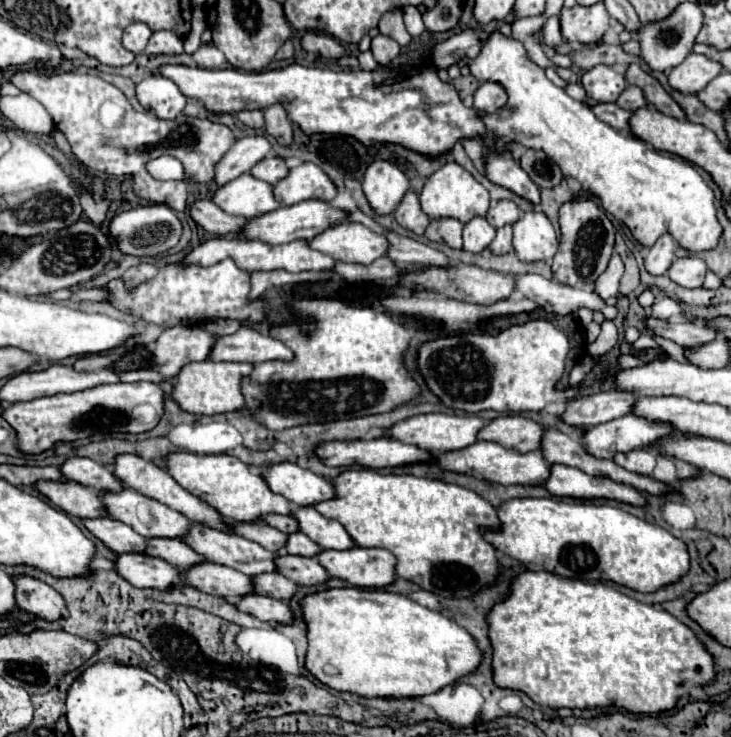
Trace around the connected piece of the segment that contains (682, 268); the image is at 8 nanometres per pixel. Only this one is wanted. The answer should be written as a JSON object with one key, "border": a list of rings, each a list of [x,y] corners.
{"border":[[[687,256],[687,258],[677,258],[667,276],[683,286],[683,288],[701,288],[703,286],[703,280],[705,280],[705,274],[707,274],[707,266],[701,258],[697,256]]]}

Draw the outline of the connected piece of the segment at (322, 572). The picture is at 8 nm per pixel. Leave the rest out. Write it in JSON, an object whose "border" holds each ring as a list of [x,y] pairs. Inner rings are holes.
{"border":[[[285,554],[277,560],[277,572],[301,586],[319,586],[331,578],[331,574],[319,564],[317,558],[303,558],[291,554]]]}

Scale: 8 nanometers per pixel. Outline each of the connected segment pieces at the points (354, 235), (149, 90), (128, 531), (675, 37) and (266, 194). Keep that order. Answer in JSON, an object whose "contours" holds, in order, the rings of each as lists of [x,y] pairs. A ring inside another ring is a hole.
{"contours":[[[[343,222],[343,226],[335,226],[335,230],[323,230],[319,238],[311,238],[309,242],[313,250],[331,254],[337,262],[353,264],[371,264],[373,260],[385,256],[389,246],[385,236],[353,222]]],[[[153,74],[137,84],[137,100],[161,120],[175,120],[187,102],[175,82],[161,74]]],[[[113,518],[85,520],[85,526],[117,554],[145,552],[147,542],[149,542],[145,536],[137,534],[131,526],[127,526],[119,520],[113,520]]],[[[691,2],[679,4],[677,10],[669,18],[661,20],[661,22],[647,24],[635,34],[637,40],[641,42],[641,58],[649,64],[651,70],[669,72],[671,68],[681,64],[691,54],[691,48],[695,44],[695,36],[701,30],[701,22],[703,22],[703,12],[697,4],[691,4]]],[[[241,174],[239,178],[217,188],[213,194],[213,202],[223,212],[245,218],[261,216],[281,206],[281,202],[273,198],[271,184],[257,180],[251,174]]]]}

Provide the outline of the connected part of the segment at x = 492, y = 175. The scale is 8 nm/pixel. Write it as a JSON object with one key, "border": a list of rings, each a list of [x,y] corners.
{"border":[[[491,148],[489,154],[485,156],[485,160],[487,160],[487,178],[493,184],[515,192],[517,196],[527,198],[533,204],[539,204],[539,200],[541,200],[539,188],[531,182],[527,172],[511,158],[509,150],[497,152]]]}

